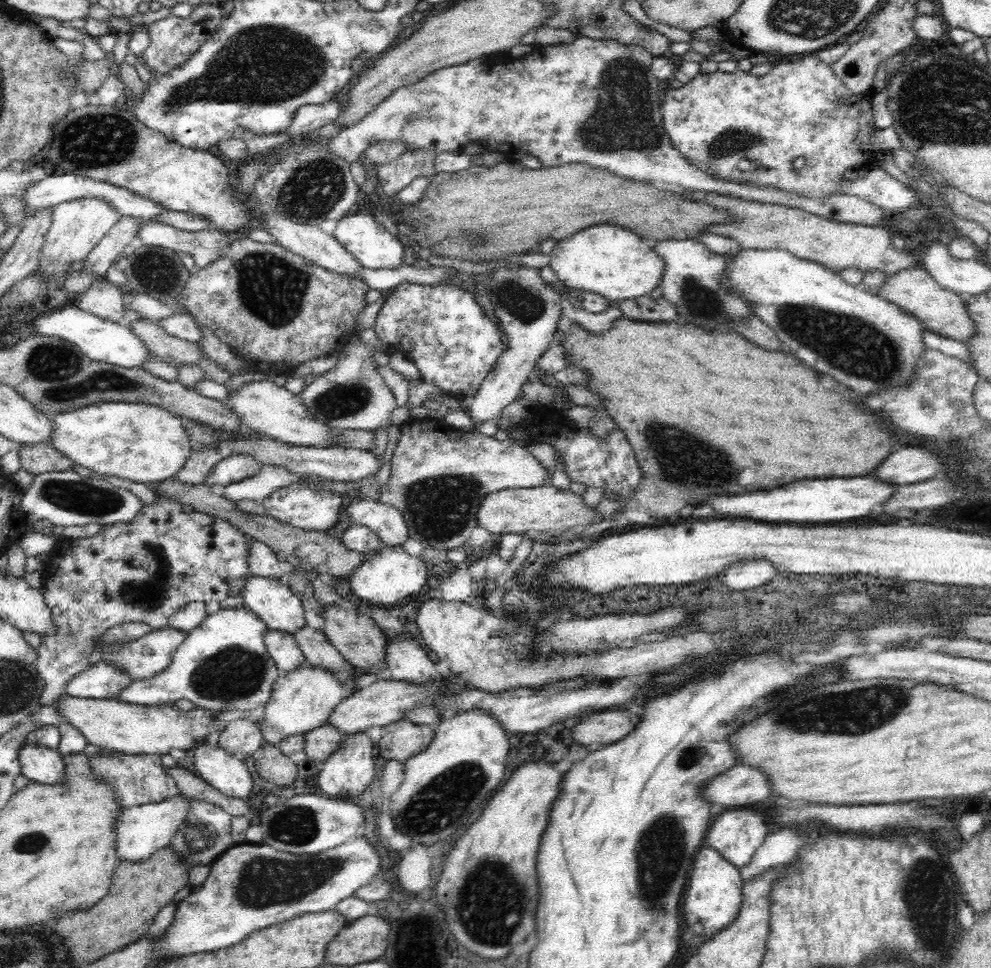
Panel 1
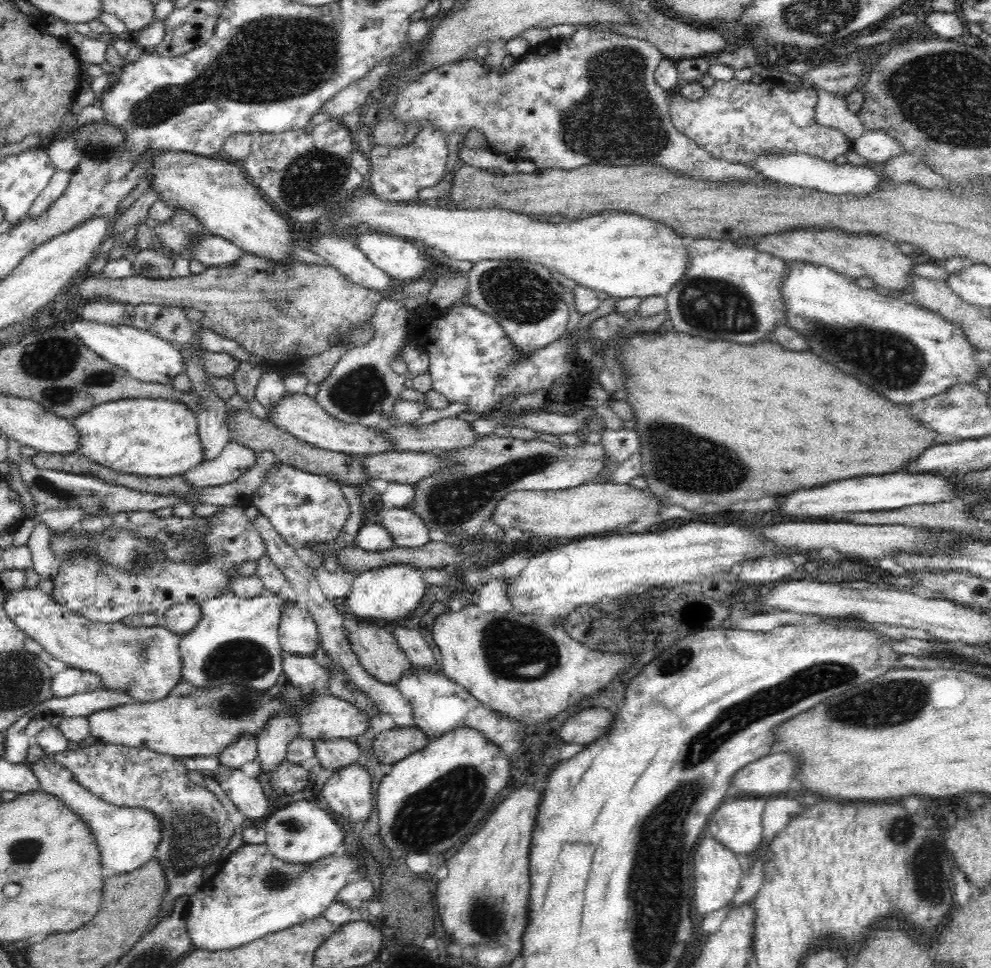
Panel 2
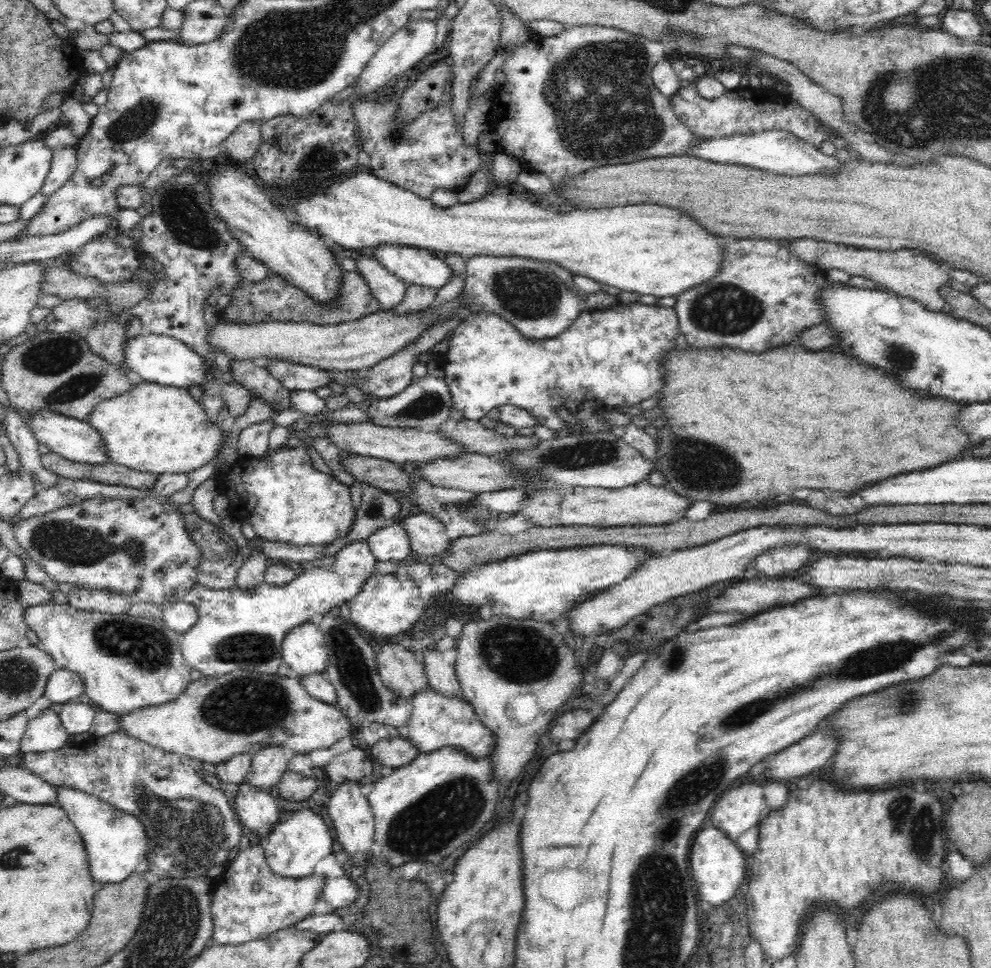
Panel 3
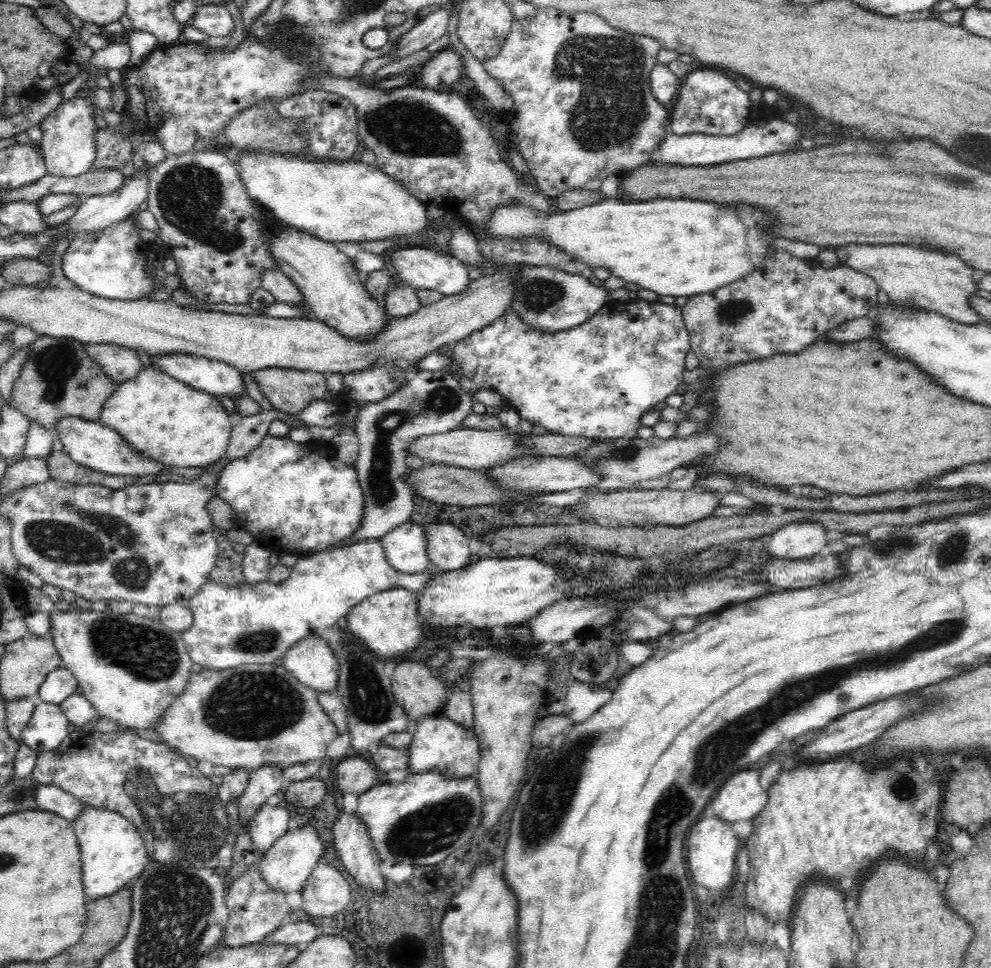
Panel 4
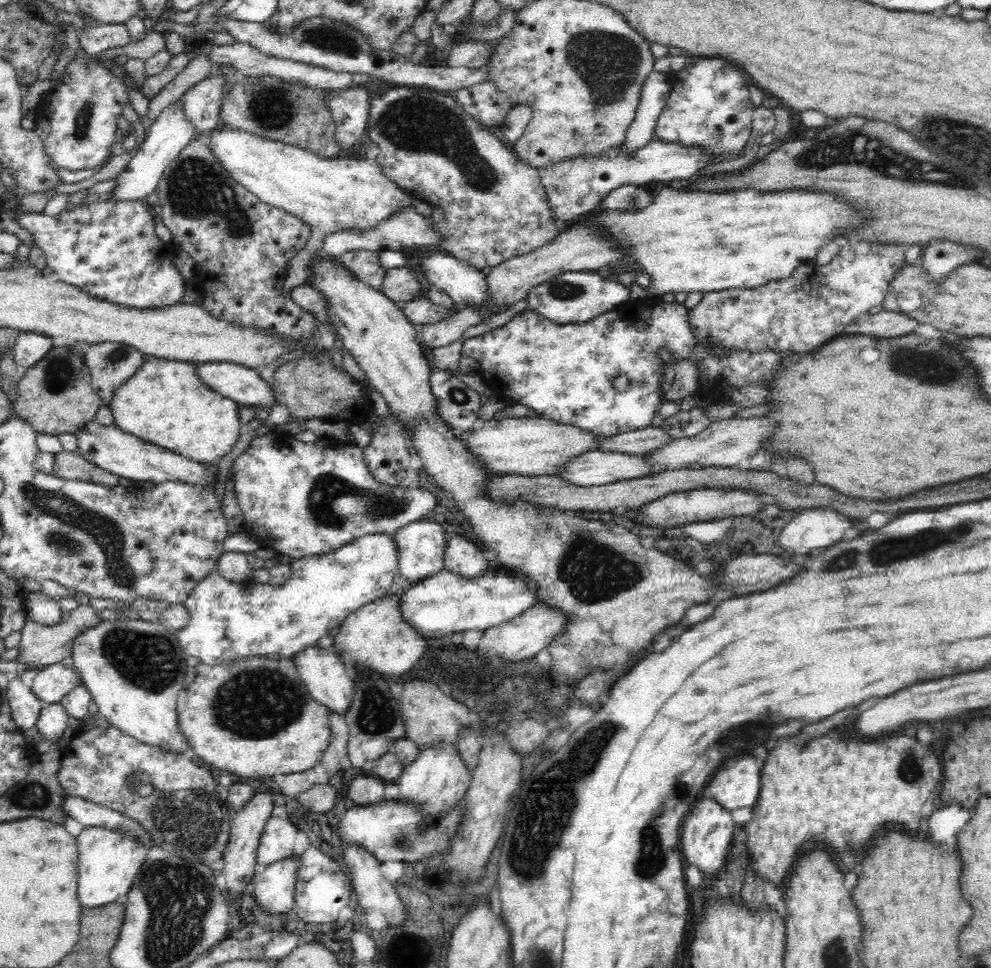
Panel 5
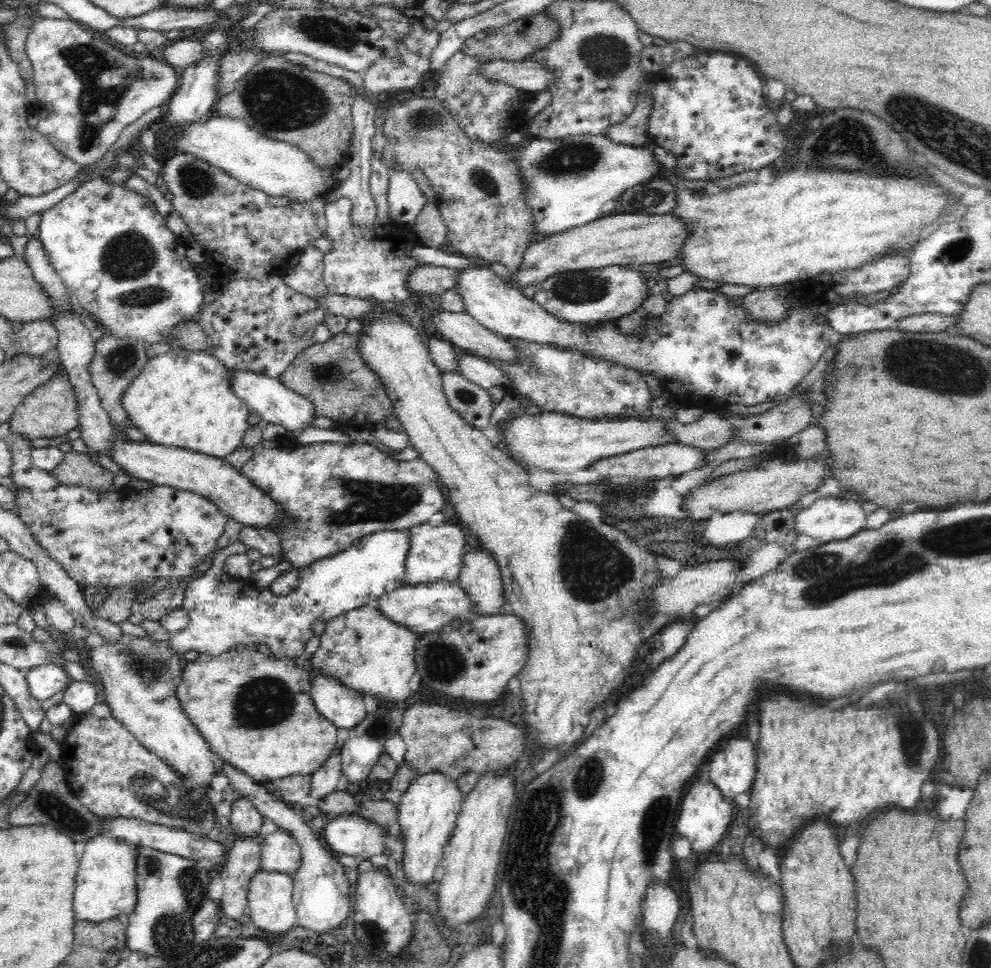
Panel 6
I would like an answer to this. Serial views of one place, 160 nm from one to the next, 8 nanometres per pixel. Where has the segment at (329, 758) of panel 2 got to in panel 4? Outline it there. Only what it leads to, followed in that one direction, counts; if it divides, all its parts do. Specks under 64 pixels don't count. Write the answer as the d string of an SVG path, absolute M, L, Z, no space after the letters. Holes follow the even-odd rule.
M350 753L337 764L336 782L343 794L354 792L358 795L378 783L374 765L355 753Z

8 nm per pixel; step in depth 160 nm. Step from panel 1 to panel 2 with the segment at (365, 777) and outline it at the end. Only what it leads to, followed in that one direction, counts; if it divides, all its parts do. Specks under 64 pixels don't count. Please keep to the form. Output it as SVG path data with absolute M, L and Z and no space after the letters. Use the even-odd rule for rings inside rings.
M354 762L354 764L346 764L346 766L332 771L331 776L322 787L322 796L328 802L332 812L340 814L346 822L356 824L360 820L366 820L372 810L372 778L368 769L364 765Z

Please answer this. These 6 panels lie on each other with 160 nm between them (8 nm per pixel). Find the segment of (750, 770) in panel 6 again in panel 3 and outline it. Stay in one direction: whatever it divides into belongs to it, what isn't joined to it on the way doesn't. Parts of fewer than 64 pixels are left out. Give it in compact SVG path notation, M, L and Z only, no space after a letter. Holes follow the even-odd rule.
M748 782L740 788L723 792L711 808L710 820L716 829L724 831L735 842L746 830L758 827L764 808L765 794L760 784Z

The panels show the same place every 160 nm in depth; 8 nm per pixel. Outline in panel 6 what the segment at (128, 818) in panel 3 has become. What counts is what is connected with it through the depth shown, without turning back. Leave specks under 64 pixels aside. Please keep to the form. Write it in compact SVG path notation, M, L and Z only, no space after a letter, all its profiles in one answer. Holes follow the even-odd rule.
M101 833L86 840L79 849L79 869L73 906L76 920L103 922L115 917L125 919L136 906L137 848Z

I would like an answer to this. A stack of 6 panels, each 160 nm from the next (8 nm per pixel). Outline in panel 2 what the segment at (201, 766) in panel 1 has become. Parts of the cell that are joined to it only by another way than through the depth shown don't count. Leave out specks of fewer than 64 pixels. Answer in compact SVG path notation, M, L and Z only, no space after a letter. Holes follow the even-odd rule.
M218 763L211 776L242 814L248 818L262 818L268 812L268 800L256 777L247 776L240 768Z

